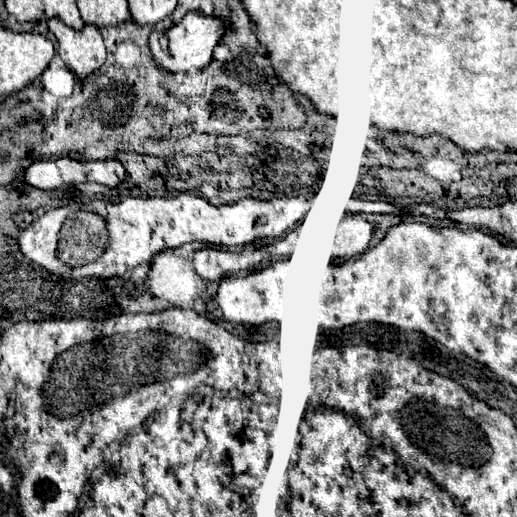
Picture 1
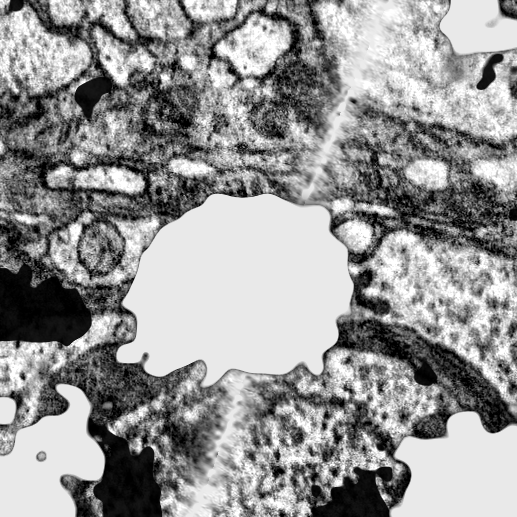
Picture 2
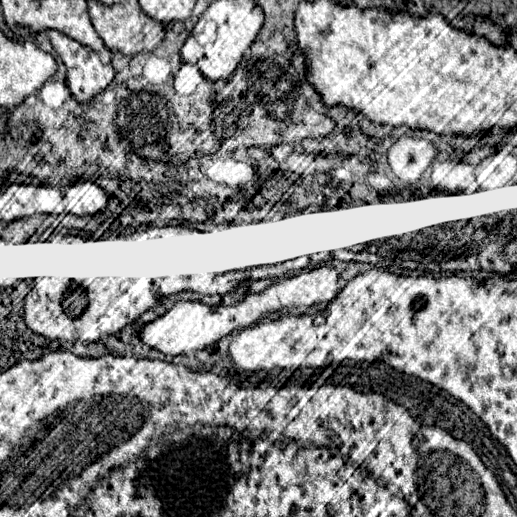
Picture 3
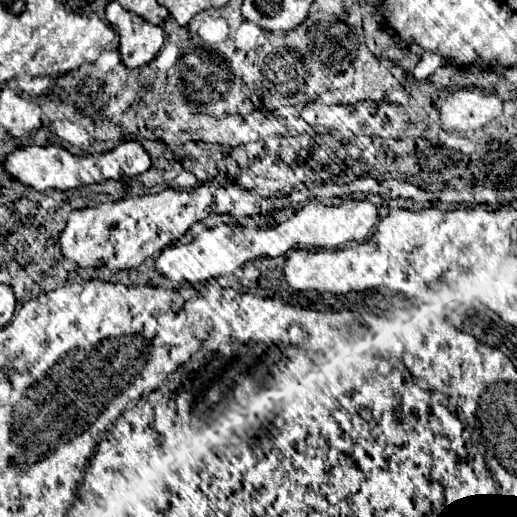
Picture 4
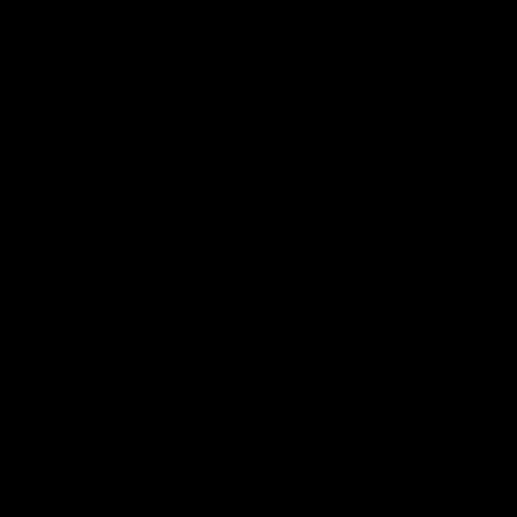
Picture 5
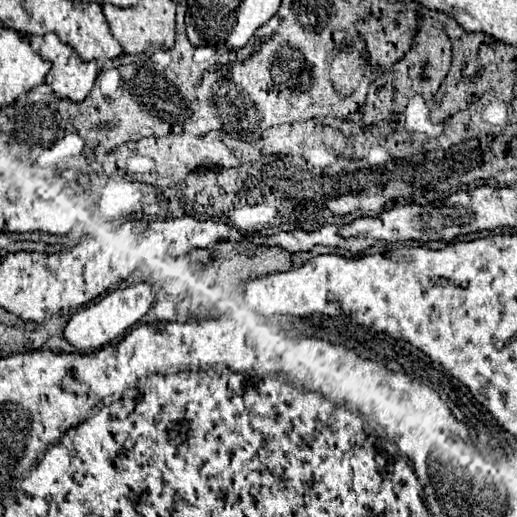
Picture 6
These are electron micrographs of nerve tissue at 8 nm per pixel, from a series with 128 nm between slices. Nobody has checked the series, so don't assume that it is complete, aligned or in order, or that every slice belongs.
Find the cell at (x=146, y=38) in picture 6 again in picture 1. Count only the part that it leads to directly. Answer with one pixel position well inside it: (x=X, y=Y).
(x=100, y=3)

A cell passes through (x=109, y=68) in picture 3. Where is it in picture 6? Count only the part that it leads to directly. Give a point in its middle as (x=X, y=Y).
(x=71, y=78)

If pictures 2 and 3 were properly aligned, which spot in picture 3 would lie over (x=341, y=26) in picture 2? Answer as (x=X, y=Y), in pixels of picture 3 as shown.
(x=300, y=24)

